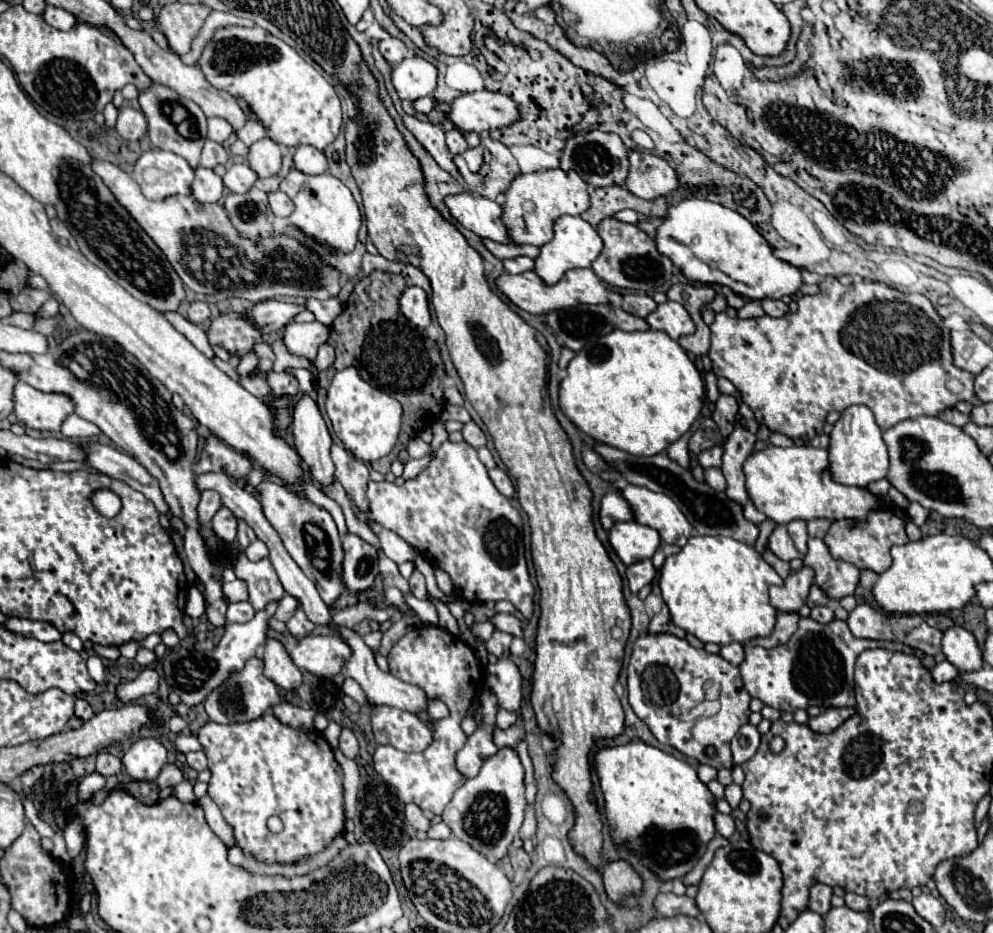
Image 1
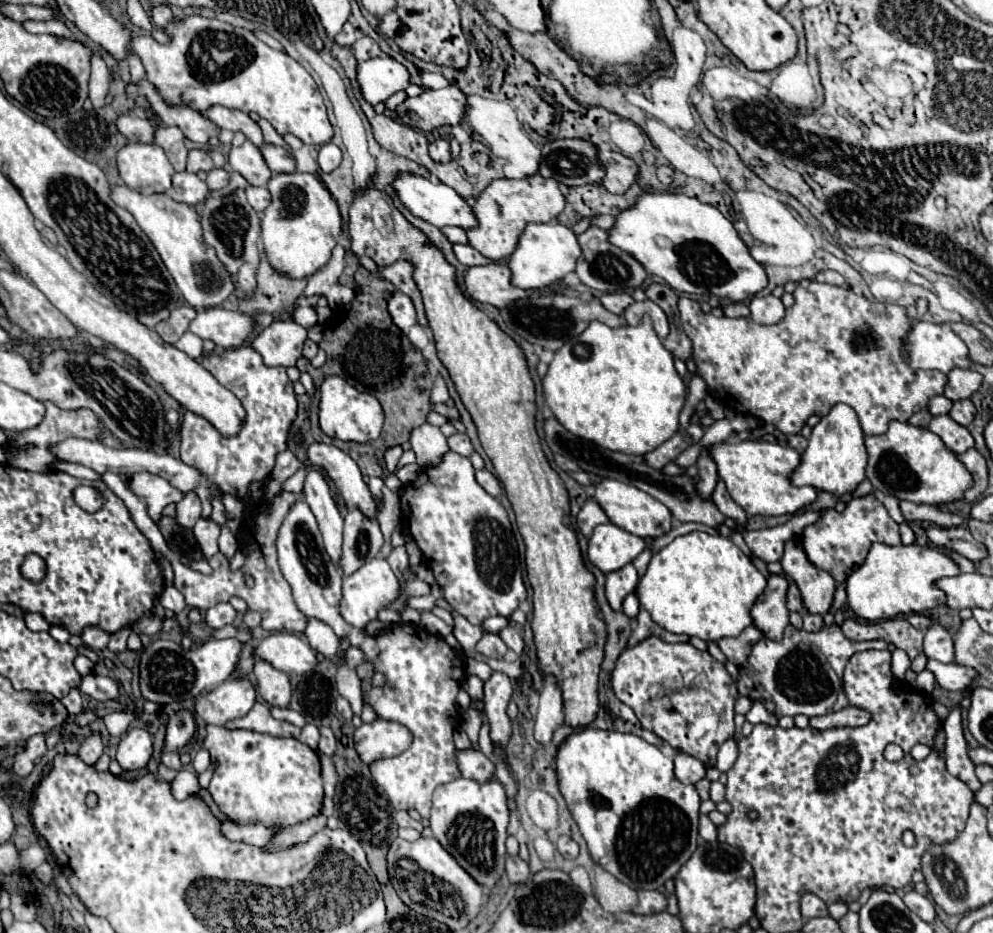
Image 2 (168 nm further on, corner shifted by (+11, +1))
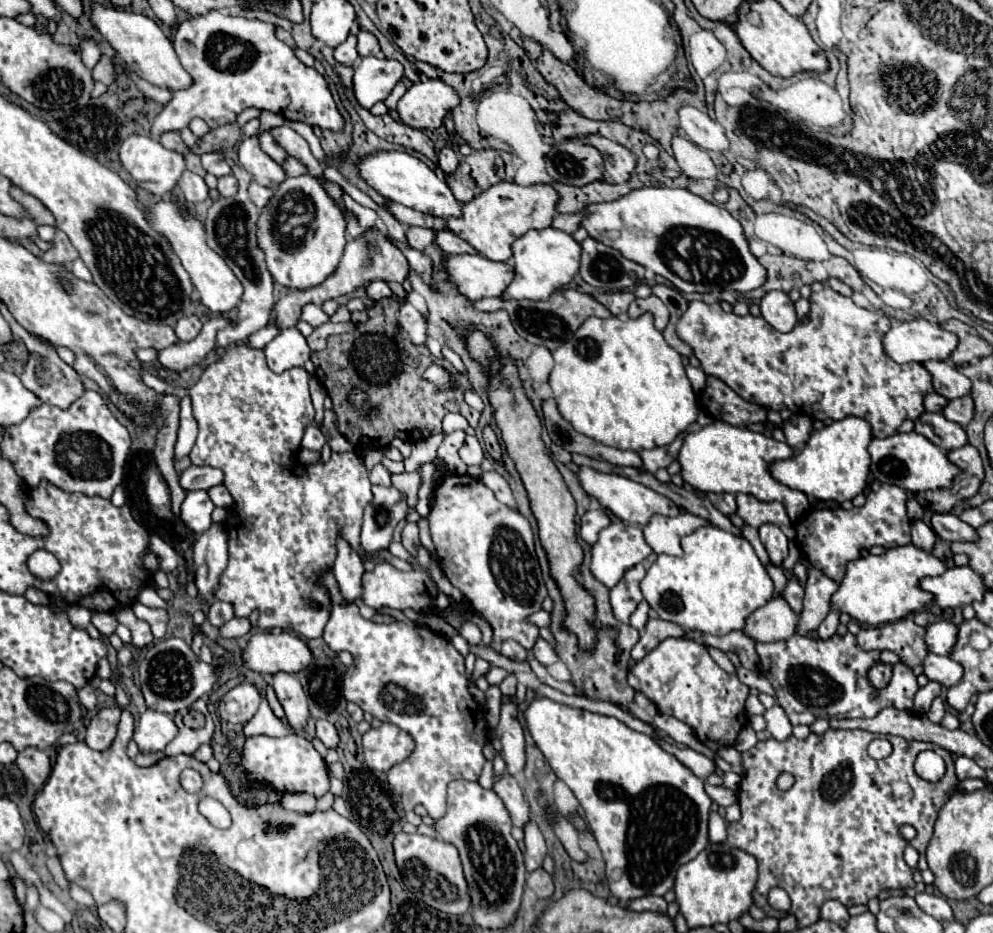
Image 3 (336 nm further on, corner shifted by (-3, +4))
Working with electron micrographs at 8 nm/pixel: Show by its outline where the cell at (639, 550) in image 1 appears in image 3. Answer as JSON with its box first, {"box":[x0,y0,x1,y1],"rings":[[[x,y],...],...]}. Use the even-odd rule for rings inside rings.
{"box":[589,522,653,588],"rings":[[[613,522],[605,530],[601,530],[599,540],[591,546],[591,566],[589,568],[595,580],[599,580],[607,588],[613,588],[629,568],[641,564],[651,552],[653,552],[651,546],[643,540],[643,532],[637,526]]]}

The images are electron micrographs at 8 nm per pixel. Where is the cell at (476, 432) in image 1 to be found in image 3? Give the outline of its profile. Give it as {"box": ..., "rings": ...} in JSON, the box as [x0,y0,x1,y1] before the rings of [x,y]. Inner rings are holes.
{"box":[459,436,485,466],"rings":[[[475,436],[465,438],[465,444],[459,448],[459,456],[467,466],[473,466],[473,464],[479,466],[483,462],[483,458],[485,458],[485,454],[483,454],[483,450],[479,446],[479,440]]]}

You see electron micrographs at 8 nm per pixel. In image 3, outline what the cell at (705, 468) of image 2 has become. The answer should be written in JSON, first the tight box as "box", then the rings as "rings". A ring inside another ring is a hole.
{"box":[707,494,737,516],"rings":[[[707,494],[709,502],[725,516],[731,516],[737,512],[737,504],[735,504],[735,496],[731,494]]]}

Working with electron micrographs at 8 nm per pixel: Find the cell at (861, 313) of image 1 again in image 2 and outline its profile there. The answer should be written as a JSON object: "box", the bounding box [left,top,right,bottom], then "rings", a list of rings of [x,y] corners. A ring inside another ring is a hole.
{"box":[679,281,947,435],"rings":[[[811,281],[807,287],[799,285],[793,293],[795,297],[795,305],[791,309],[785,311],[785,317],[781,323],[765,327],[755,323],[751,317],[737,317],[737,319],[729,319],[729,317],[715,317],[711,313],[701,313],[699,303],[691,301],[687,297],[679,299],[679,311],[681,311],[681,323],[685,333],[689,335],[689,339],[693,341],[693,359],[697,361],[697,371],[701,373],[701,377],[705,379],[705,383],[709,385],[709,391],[721,399],[725,403],[725,407],[729,407],[731,411],[737,409],[737,413],[751,413],[755,417],[761,417],[765,423],[777,427],[781,433],[785,435],[793,435],[793,433],[801,433],[801,429],[807,425],[807,419],[811,415],[827,415],[831,411],[833,405],[837,403],[847,403],[849,407],[855,409],[855,413],[859,415],[861,427],[865,435],[879,435],[887,431],[887,425],[891,419],[899,419],[899,421],[907,421],[913,413],[925,409],[929,405],[929,401],[935,395],[941,395],[947,383],[947,375],[941,371],[921,371],[921,369],[913,369],[909,367],[909,363],[905,363],[905,355],[901,355],[901,335],[905,335],[905,331],[911,331],[913,327],[913,319],[907,315],[907,309],[901,305],[893,305],[893,303],[881,303],[881,301],[869,301],[865,295],[855,293],[851,287],[835,287],[835,285],[825,285],[819,281]]]}

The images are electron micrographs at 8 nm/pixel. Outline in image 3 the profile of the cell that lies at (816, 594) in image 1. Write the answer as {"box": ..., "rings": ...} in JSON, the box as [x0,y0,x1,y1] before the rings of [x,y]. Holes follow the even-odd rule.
{"box":[781,580,803,614],"rings":[[[791,580],[781,596],[787,600],[787,604],[791,606],[793,612],[797,612],[797,614],[801,612],[801,608],[803,608],[803,586],[797,580]]]}

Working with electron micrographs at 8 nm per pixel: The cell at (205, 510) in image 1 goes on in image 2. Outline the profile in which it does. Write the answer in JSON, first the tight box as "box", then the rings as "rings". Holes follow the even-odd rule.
{"box":[177,493,201,529],"rings":[[[187,493],[177,503],[177,521],[179,521],[179,525],[191,529],[199,517],[201,517],[201,501],[197,499],[197,495]]]}

